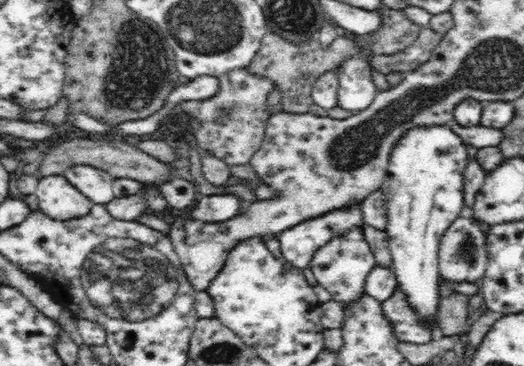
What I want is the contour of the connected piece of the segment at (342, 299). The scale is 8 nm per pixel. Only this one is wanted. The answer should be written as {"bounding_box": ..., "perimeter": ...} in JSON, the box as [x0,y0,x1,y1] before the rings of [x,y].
{"bounding_box":[309,228,376,309],"perimeter":[[[361,228],[345,231],[341,236],[331,238],[325,246],[313,253],[309,262],[309,268],[315,275],[317,283],[331,295],[331,300],[339,303],[343,309],[347,309],[352,303],[360,300],[365,294],[364,286],[369,272],[375,268],[376,261],[372,250],[364,239]]]}

